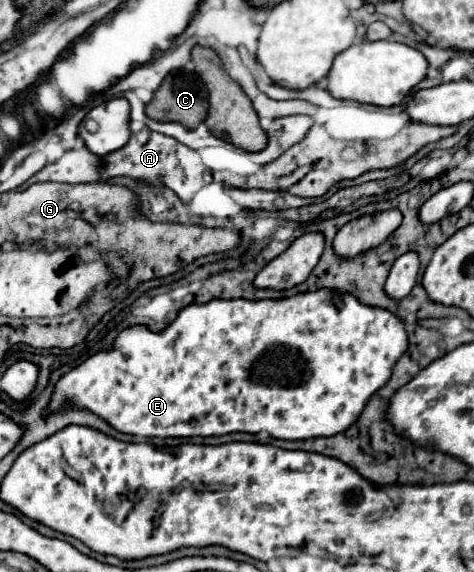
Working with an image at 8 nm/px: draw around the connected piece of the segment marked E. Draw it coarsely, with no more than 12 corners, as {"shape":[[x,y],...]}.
{"shape":[[350,292],[124,328],[44,416],[336,436],[408,350]]}

